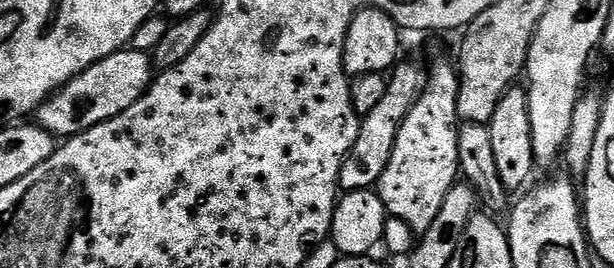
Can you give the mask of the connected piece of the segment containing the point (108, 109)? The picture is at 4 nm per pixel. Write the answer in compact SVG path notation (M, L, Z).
M132 46L95 62L83 74L71 78L41 103L35 113L36 123L54 138L81 136L87 130L131 110L155 79L155 65L148 52L136 52Z

